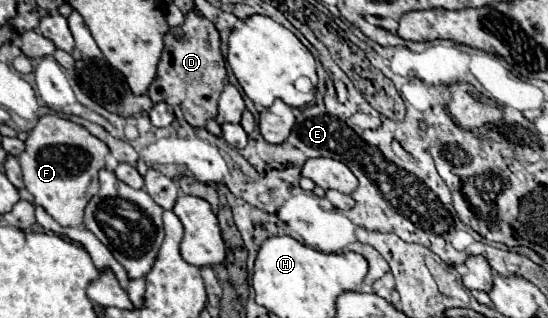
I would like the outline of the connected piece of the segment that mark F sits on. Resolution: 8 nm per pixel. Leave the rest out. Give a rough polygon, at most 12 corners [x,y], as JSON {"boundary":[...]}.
{"boundary":[[46,114],[18,162],[60,226],[80,226],[108,146]]}

